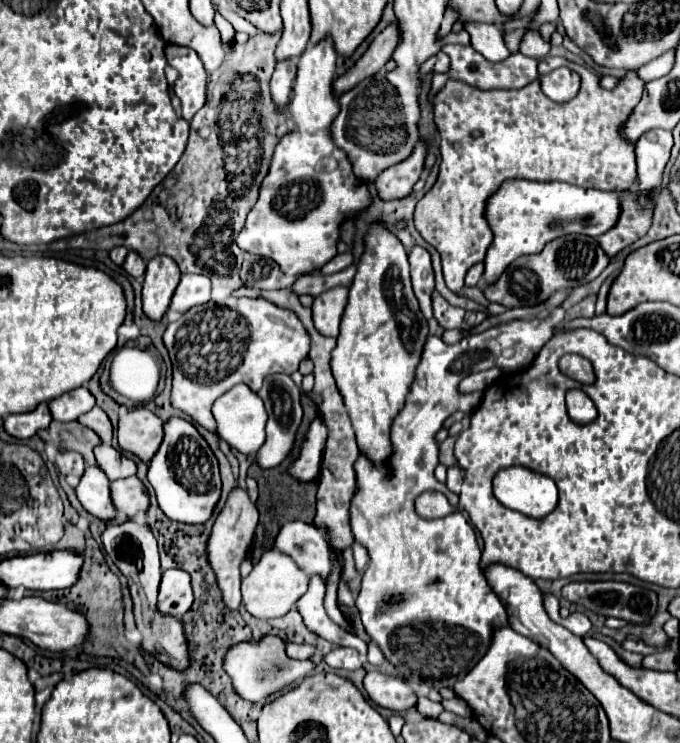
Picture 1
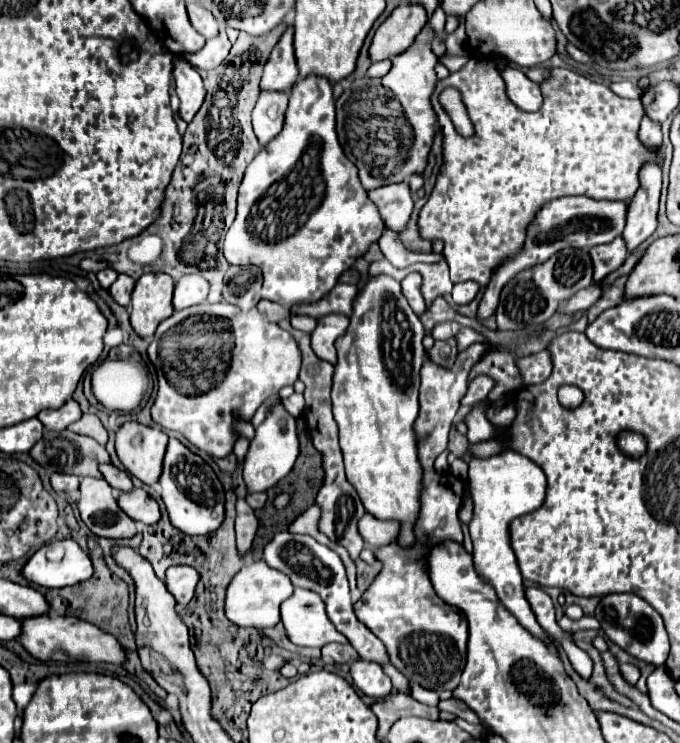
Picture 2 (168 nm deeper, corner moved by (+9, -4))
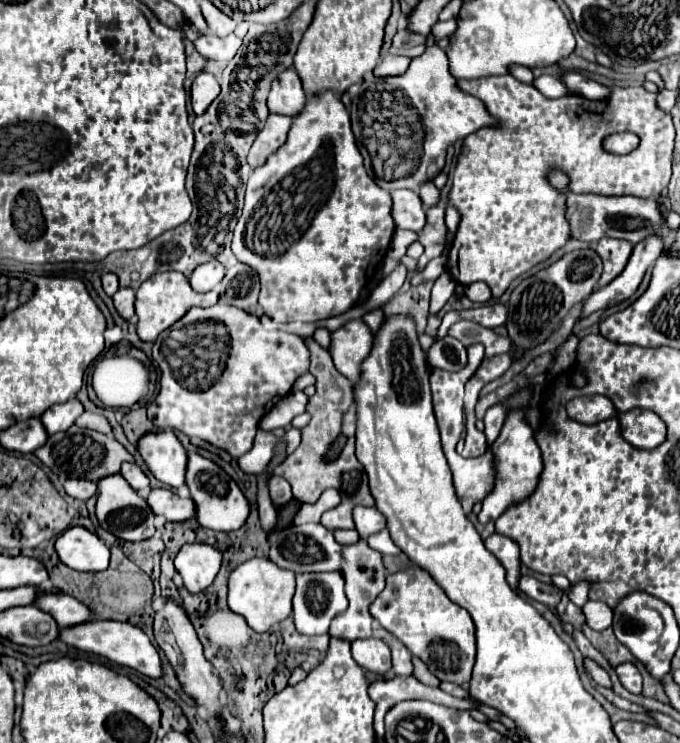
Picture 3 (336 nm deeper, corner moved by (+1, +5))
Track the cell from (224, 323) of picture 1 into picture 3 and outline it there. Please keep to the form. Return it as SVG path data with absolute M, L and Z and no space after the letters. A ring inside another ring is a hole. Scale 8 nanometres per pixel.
M217 302L217 304L209 306L209 308L195 308L195 306L189 308L183 318L179 318L179 320L177 320L175 324L171 324L163 334L159 334L159 338L157 338L155 344L153 344L153 362L157 362L157 366L161 368L161 382L159 382L161 390L159 390L157 398L155 398L155 400L149 404L149 408L147 408L149 420L151 420L157 428L173 428L173 430L179 430L179 432L187 434L189 438L197 436L197 438L201 438L201 440L211 442L213 446L219 446L219 448L227 450L233 458L239 458L239 456L243 456L247 450L251 450L251 442L253 442L253 438L255 438L255 428L257 428L257 424L261 422L261 418L291 390L293 382L295 382L301 374L305 374L305 372L309 370L309 350L307 350L305 342L301 340L301 336L297 336L297 334L287 334L287 332L277 330L277 328L265 328L255 314L249 314L249 312L245 312L245 310L237 310L235 306L229 306L229 304L223 304L223 302Z

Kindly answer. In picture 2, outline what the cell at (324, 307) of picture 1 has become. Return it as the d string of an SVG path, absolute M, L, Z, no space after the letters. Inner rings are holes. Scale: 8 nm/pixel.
M327 315L317 319L317 329L311 335L311 347L319 359L331 365L337 363L335 341L343 337L343 333L347 331L347 323L349 323L349 317L345 315Z

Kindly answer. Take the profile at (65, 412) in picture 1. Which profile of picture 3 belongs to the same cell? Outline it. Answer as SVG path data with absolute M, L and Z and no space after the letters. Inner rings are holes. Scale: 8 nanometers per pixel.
M73 396L63 404L55 404L55 406L47 408L41 416L41 422L45 424L45 430L49 434L55 434L55 432L67 430L83 412L85 412L83 404Z

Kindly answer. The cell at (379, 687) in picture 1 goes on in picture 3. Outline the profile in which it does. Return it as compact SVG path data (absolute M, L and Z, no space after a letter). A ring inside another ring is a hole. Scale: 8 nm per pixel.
M367 638L351 644L355 662L375 674L387 674L391 670L391 652L389 646L379 638Z

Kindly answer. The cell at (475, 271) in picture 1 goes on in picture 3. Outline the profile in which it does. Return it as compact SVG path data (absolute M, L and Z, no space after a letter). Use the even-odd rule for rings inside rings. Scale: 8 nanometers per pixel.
M473 282L469 286L465 286L465 296L471 300L471 302L477 302L477 304L485 304L491 300L491 290L485 282Z

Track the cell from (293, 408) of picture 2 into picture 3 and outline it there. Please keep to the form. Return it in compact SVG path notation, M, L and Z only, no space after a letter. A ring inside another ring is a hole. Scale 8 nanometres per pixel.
M291 390L285 398L281 398L273 410L269 414L265 414L265 418L261 420L261 428L263 430L277 430L277 428L283 428L287 426L297 414L303 414L307 410L307 402L309 402L309 396L301 390Z

